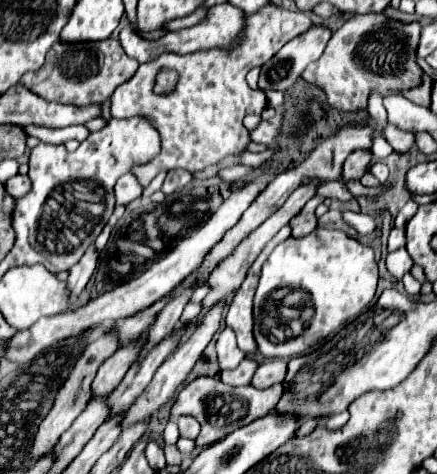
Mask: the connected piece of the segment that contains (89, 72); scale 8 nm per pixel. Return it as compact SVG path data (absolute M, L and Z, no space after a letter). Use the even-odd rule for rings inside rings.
M114 38L98 40L98 42L56 42L42 68L38 72L28 72L20 78L20 84L34 92L36 96L50 100L50 102L62 102L72 106L90 106L90 104L102 104L112 96L112 92L128 82L132 74L138 68L138 60L124 54L120 48L120 42Z

